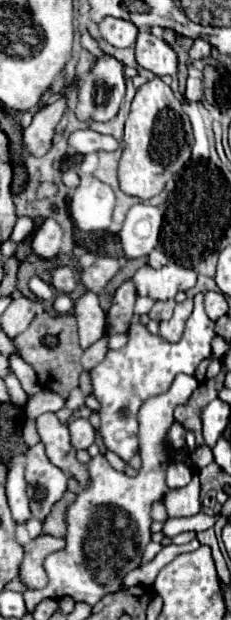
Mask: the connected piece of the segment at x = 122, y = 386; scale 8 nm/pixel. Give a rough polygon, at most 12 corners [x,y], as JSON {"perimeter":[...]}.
{"perimeter":[[203,294],[177,344],[133,324],[91,370],[99,434],[137,452],[139,406],[195,374],[215,322]]}

